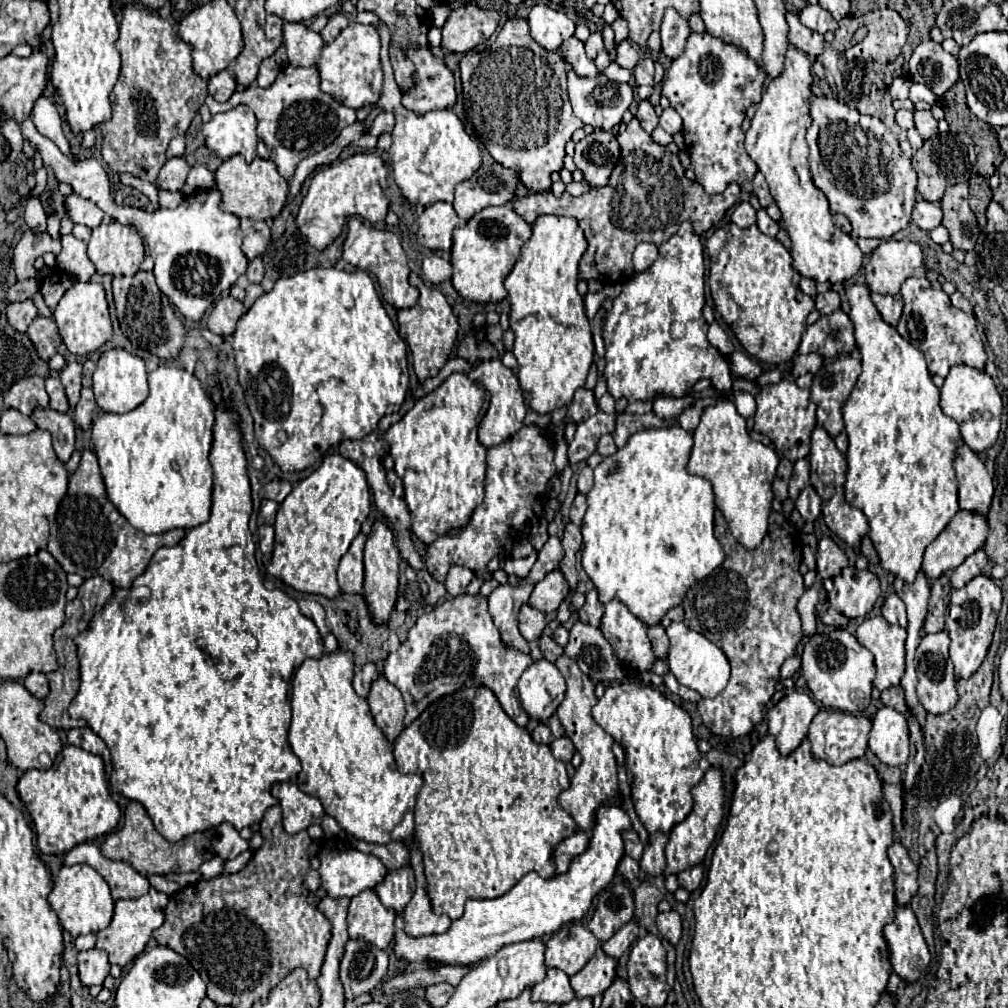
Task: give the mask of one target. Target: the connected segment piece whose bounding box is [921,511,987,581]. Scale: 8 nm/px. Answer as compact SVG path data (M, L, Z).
M959 511L947 529L927 547L921 571L929 581L935 581L961 565L965 557L981 549L985 545L985 537L987 519L977 513Z

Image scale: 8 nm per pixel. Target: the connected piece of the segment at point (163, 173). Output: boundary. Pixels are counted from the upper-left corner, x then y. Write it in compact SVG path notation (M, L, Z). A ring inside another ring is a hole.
M173 157L173 159L167 159L167 163L161 167L159 171L159 177L157 177L157 183L159 183L159 189L169 189L169 191L179 191L187 179L187 173L189 173L189 163L185 157Z

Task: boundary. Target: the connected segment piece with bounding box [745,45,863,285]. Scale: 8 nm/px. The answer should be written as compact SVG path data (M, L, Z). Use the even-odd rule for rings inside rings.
M789 45L785 53L785 71L769 83L763 99L757 107L751 127L745 137L745 149L755 161L759 171L765 175L769 191L781 209L783 221L787 223L787 233L791 237L791 257L793 267L803 275L819 283L847 283L863 265L863 253L857 243L833 227L833 215L829 213L829 203L825 195L813 185L809 165L807 165L807 143L805 131L811 123L807 115L807 99L811 97L809 83L811 63L805 53L799 53Z

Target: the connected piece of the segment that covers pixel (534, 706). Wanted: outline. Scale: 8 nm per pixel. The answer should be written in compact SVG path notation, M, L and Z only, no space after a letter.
M541 659L529 665L519 679L519 701L529 719L545 723L565 699L565 679L559 669Z

